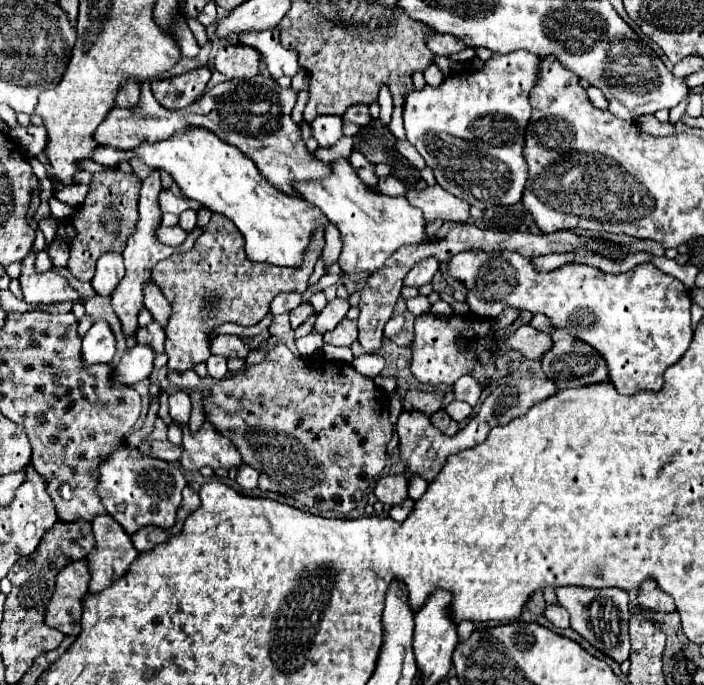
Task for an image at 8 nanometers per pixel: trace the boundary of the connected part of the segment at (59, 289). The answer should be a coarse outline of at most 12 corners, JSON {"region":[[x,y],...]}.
{"region":[[24,262],[26,302],[56,304],[78,294],[54,272],[38,274]]}

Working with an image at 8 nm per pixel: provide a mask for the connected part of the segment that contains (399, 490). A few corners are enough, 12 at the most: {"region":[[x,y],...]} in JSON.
{"region":[[382,476],[372,494],[386,506],[408,496],[406,476]]}

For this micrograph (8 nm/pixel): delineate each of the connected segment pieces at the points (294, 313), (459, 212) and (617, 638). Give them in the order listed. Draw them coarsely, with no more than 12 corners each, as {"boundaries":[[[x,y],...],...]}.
{"boundaries":[[[312,304],[290,310],[290,324],[298,328],[312,314]],[[438,184],[406,200],[434,220],[466,222],[468,204]],[[556,588],[570,626],[618,664],[630,654],[628,592]]]}

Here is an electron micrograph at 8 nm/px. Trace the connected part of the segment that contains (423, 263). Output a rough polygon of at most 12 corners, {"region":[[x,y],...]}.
{"region":[[434,256],[420,260],[404,278],[404,286],[428,284],[440,268]]}

